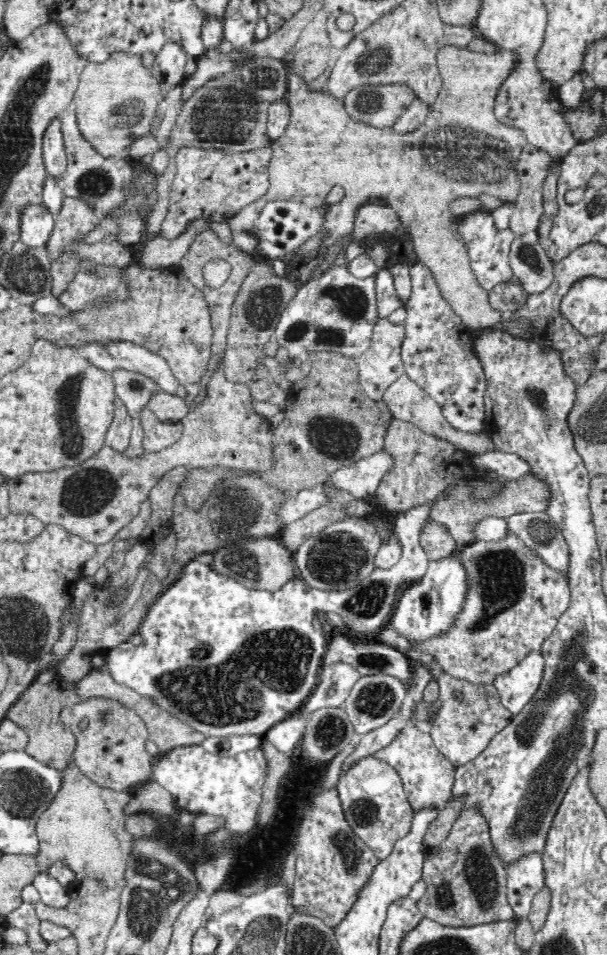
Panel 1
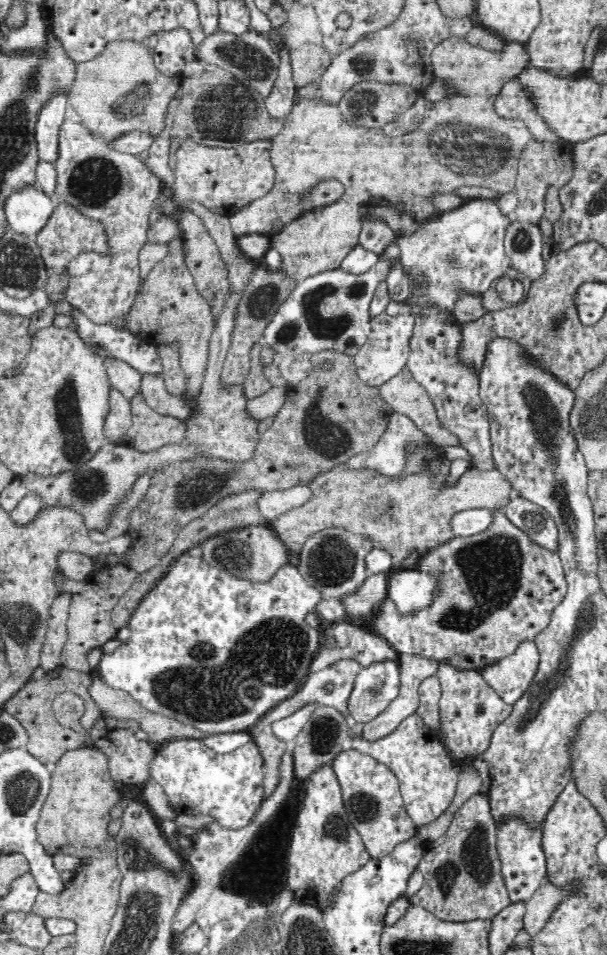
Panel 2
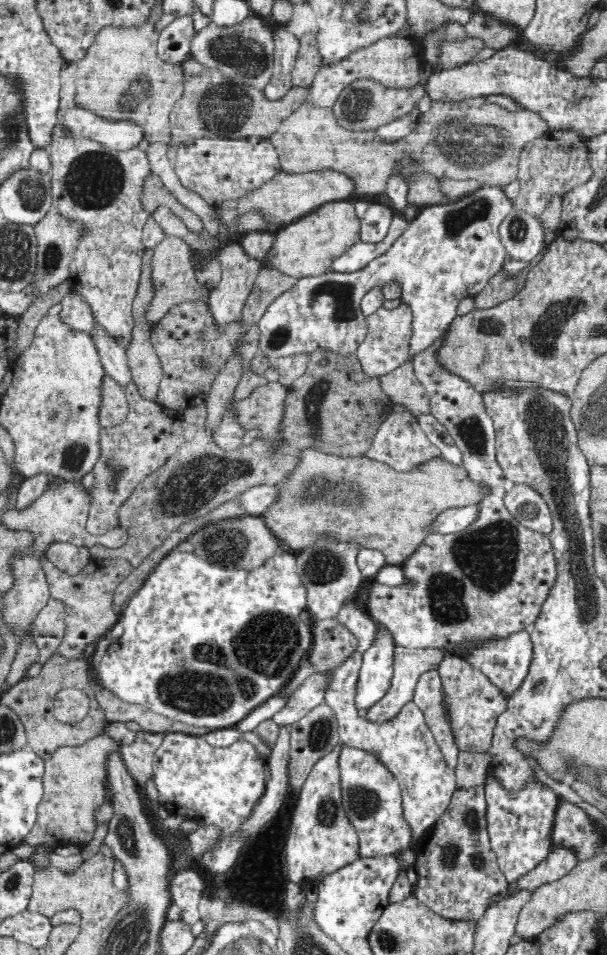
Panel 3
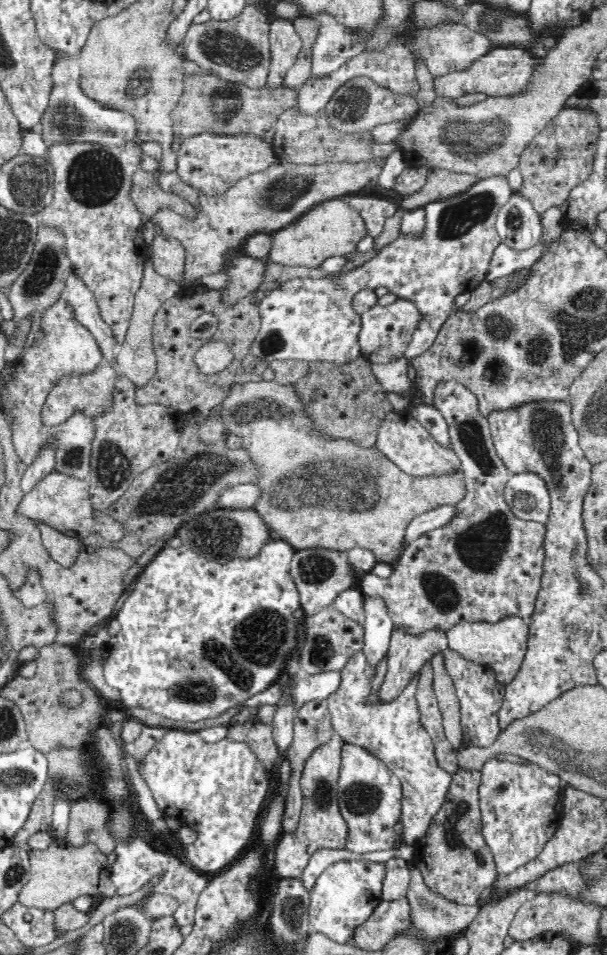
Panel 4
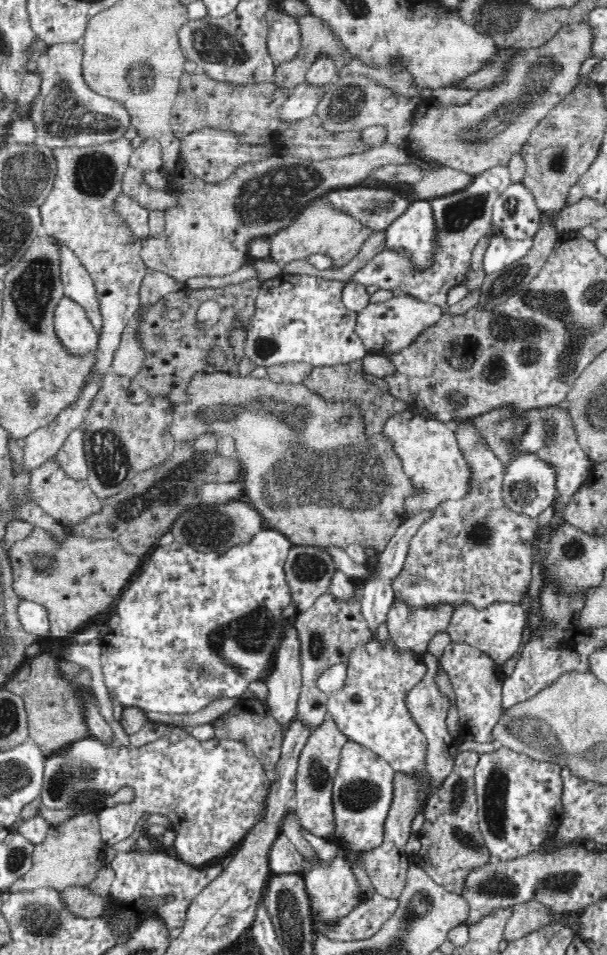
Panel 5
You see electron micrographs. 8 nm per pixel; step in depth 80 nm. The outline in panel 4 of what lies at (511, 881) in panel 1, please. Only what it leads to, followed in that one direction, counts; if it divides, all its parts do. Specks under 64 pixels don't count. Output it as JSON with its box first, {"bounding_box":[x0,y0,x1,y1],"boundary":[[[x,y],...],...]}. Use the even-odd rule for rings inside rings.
{"bounding_box":[479,758,562,876],"boundary":[[[487,758],[480,768],[479,780],[482,834],[501,876],[513,875],[544,850],[562,820],[561,778],[532,761],[514,764]]]}

